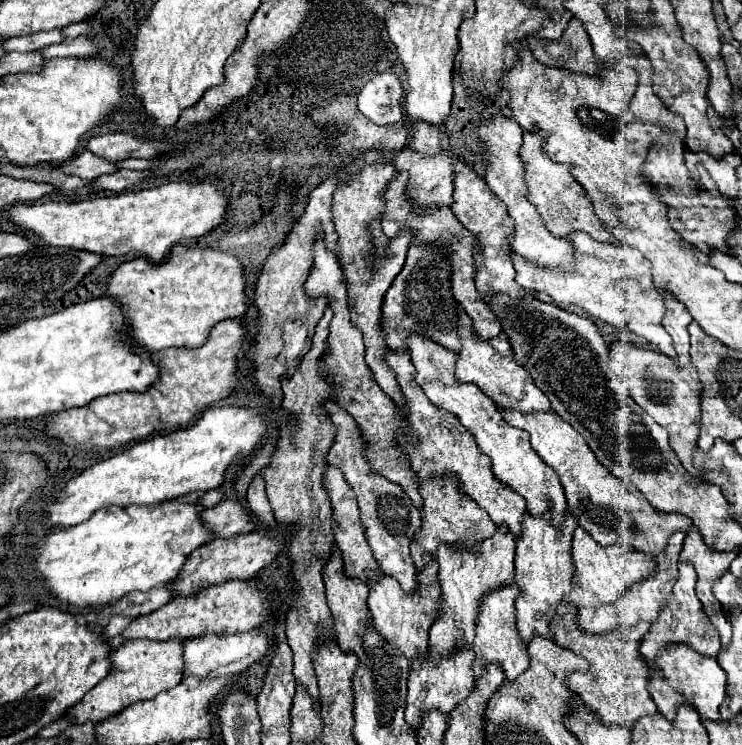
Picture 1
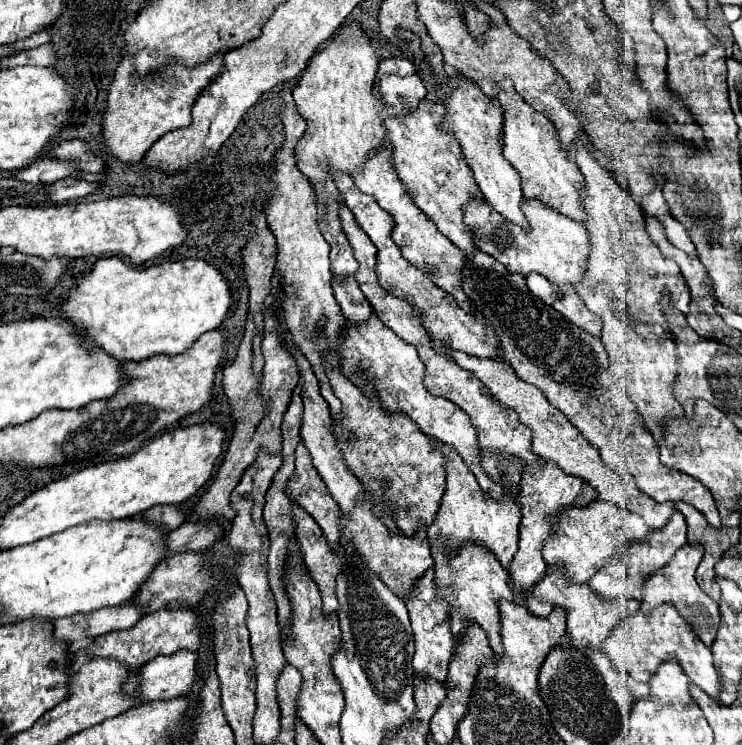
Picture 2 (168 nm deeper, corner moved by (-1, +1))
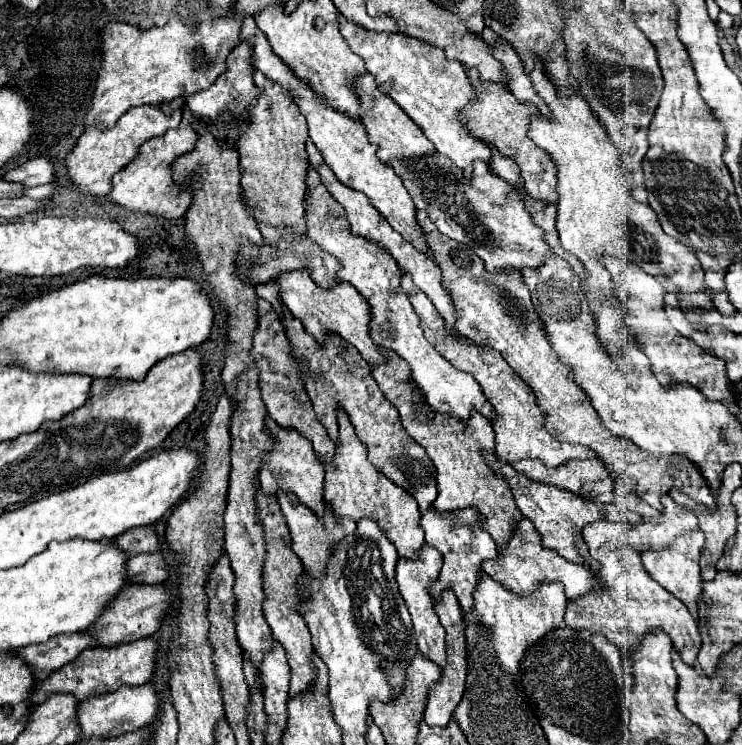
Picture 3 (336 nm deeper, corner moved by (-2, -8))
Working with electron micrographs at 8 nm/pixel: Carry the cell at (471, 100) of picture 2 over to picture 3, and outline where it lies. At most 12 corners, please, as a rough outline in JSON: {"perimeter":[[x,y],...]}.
{"perimeter":[[340,32],[376,84],[464,174],[490,160],[458,110],[458,60],[402,32]]}

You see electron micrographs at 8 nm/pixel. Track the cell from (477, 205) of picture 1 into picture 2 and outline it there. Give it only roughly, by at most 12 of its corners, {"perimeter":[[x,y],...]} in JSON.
{"perimeter":[[423,99],[387,119],[417,205],[467,257],[463,207],[479,197],[447,109]]}

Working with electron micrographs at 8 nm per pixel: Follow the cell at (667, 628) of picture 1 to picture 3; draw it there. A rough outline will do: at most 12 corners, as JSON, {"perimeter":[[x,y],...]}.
{"perimeter":[[704,534],[642,552],[648,574],[694,616]]}

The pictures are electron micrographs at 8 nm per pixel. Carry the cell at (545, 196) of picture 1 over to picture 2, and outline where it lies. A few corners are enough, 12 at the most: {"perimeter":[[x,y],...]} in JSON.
{"perimeter":[[501,81],[523,197],[585,223],[585,179],[553,123]]}

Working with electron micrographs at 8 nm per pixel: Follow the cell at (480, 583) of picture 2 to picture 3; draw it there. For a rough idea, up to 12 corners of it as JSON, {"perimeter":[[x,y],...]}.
{"perimeter":[[430,506],[420,526],[444,556],[434,598],[454,590],[472,606],[480,562],[496,542],[480,526],[478,508],[448,514]]}

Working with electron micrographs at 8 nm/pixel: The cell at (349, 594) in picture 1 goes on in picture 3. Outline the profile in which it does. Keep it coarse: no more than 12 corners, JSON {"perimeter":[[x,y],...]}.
{"perimeter":[[278,490],[294,554],[322,578],[330,546],[354,534],[356,522],[338,520],[332,506],[312,514],[296,494]]}

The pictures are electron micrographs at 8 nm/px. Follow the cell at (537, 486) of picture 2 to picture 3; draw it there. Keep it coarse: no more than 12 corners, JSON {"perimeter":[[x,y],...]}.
{"perimeter":[[524,458],[512,464],[530,480],[570,490],[592,502],[616,500],[600,460],[570,460],[546,468]]}

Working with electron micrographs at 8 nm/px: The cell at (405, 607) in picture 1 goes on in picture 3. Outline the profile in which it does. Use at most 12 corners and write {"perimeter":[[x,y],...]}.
{"perimeter":[[342,408],[324,500],[370,518],[398,556],[424,542],[416,500],[366,458]]}

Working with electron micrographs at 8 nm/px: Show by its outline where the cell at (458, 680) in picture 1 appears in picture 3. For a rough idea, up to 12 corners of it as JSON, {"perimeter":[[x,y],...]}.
{"perimeter":[[424,544],[396,566],[420,654],[446,660],[442,624],[428,584],[442,554]]}

